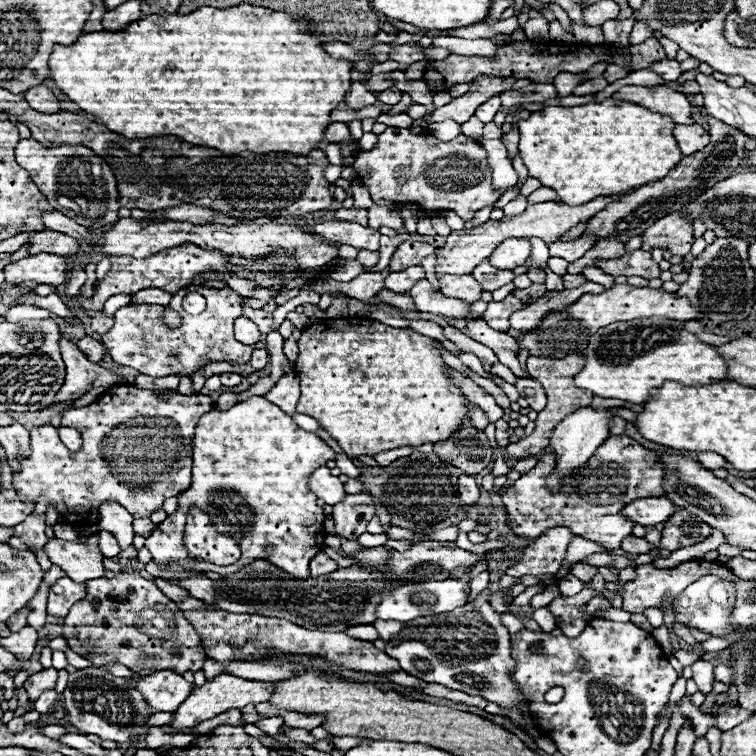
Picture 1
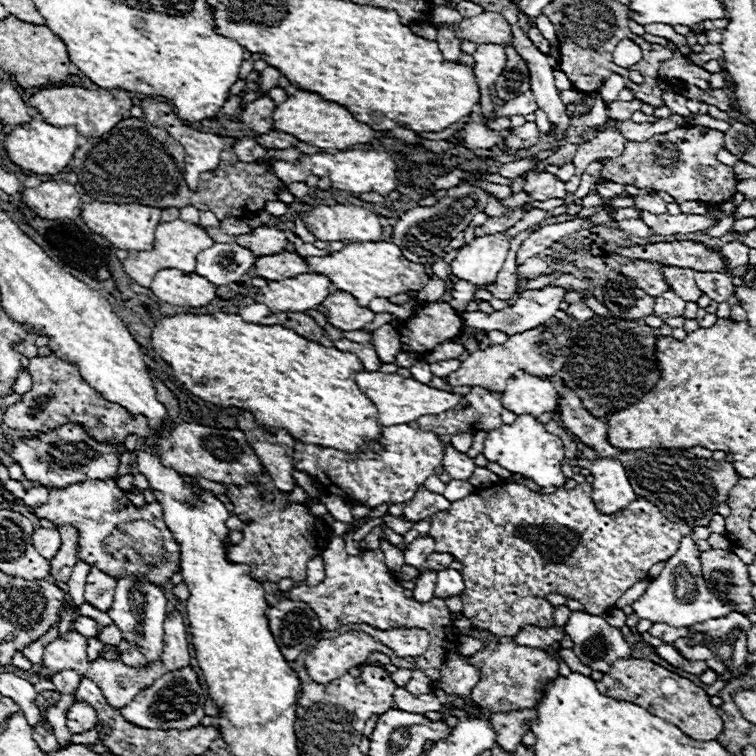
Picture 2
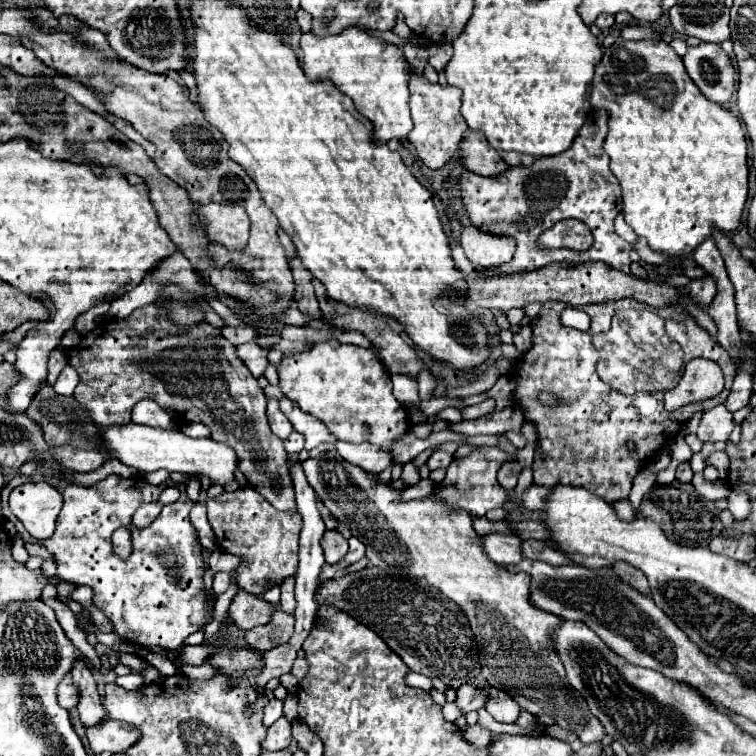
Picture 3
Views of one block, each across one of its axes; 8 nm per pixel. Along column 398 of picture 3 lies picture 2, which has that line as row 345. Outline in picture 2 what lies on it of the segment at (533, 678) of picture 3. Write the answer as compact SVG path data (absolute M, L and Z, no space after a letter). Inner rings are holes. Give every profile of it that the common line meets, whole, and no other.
M560 310L558 316L552 316L548 322L544 322L538 328L508 336L508 340L504 344L488 346L486 350L478 350L474 354L470 354L470 358L464 360L460 364L460 368L448 376L448 384L452 384L452 386L482 386L490 392L504 392L506 380L512 378L516 370L524 370L534 376L548 376L550 378L562 370L562 366L566 364L566 360L570 356L570 346L572 346L570 332L574 332L572 322L574 322L572 316L568 316L566 312Z

